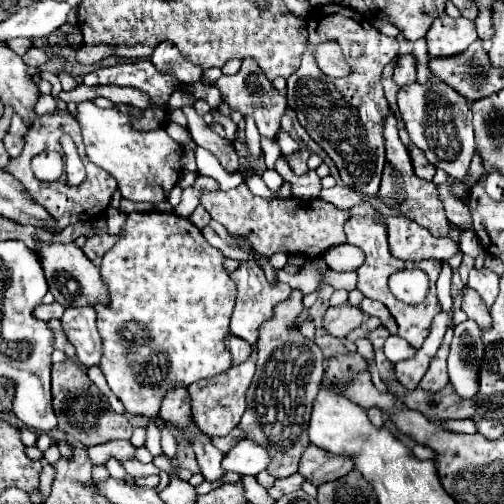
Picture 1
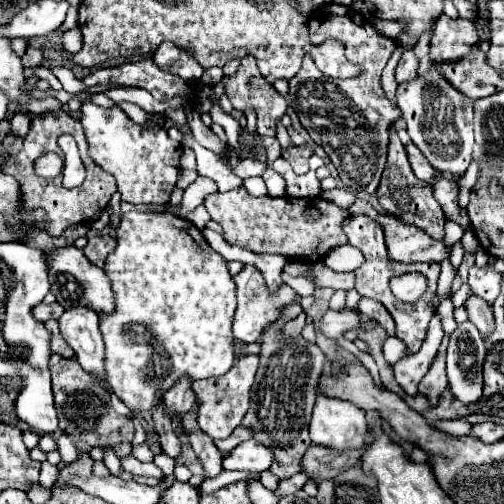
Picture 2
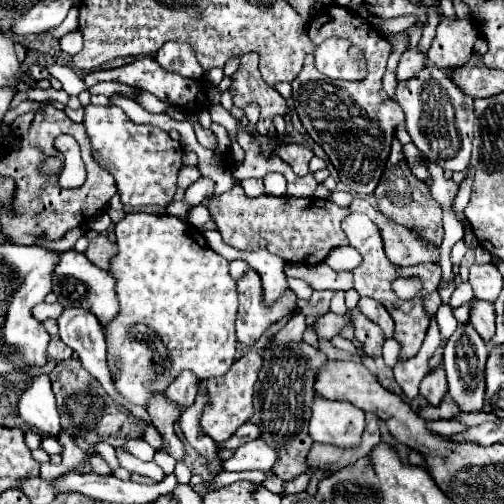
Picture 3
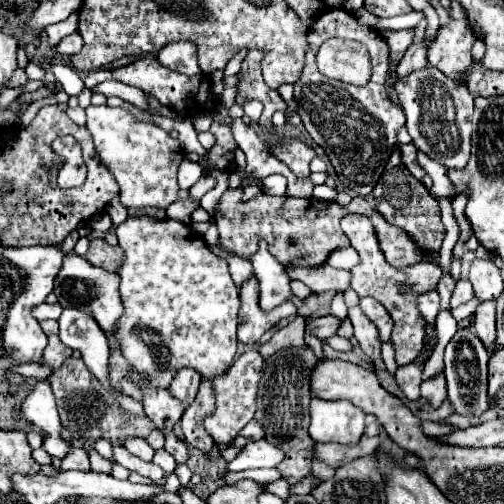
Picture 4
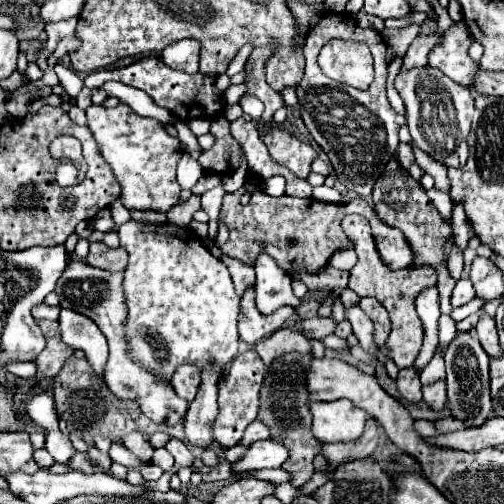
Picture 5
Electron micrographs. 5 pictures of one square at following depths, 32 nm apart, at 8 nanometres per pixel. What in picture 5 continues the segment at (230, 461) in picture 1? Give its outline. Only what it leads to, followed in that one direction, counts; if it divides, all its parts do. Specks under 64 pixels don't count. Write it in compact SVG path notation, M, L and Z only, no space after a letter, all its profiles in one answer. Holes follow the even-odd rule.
M258 440L250 444L248 452L232 462L234 472L244 472L244 470L260 470L260 468L280 468L282 462L288 458L288 452L282 444L274 440Z

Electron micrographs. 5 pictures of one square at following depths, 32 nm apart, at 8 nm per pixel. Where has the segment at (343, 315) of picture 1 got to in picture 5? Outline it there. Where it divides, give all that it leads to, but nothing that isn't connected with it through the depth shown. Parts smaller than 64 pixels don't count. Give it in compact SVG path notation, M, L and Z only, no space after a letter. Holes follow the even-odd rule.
M314 316L314 318L304 318L298 328L302 330L304 336L308 338L324 338L324 336L330 336L334 334L336 330L336 322L334 318L320 318L320 316Z

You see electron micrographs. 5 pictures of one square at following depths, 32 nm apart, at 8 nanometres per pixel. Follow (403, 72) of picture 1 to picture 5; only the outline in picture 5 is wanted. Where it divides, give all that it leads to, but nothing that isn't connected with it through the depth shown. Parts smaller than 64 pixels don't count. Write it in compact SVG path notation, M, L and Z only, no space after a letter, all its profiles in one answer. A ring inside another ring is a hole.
M438 34L416 38L410 44L410 48L408 48L408 52L406 52L404 60L402 60L400 72L408 72L412 68L424 68L428 64L428 52L434 48L436 40L438 40Z

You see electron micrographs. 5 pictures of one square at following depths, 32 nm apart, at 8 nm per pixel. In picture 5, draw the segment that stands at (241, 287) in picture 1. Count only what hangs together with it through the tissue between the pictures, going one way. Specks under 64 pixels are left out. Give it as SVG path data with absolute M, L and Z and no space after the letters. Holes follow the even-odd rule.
M254 286L246 288L242 302L240 302L240 316L238 320L242 322L242 340L246 344L256 344L260 338L264 338L266 334L272 334L274 330L282 328L284 320L290 320L292 316L296 316L296 308L294 306L282 306L272 314L262 314L256 308L256 292Z

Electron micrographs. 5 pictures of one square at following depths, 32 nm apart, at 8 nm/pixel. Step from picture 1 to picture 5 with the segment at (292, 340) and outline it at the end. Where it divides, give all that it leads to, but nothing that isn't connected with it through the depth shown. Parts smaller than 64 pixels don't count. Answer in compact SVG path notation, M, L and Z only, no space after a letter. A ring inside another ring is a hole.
M288 352L272 360L262 388L260 388L260 410L258 410L258 420L264 422L272 434L272 440L284 444L288 450L288 460L282 464L282 470L292 474L290 484L300 486L306 480L312 478L314 468L312 460L320 452L320 442L314 440L310 432L312 424L312 414L308 408L308 386L306 386L306 372L312 364L314 356L312 354L300 354L300 352Z

